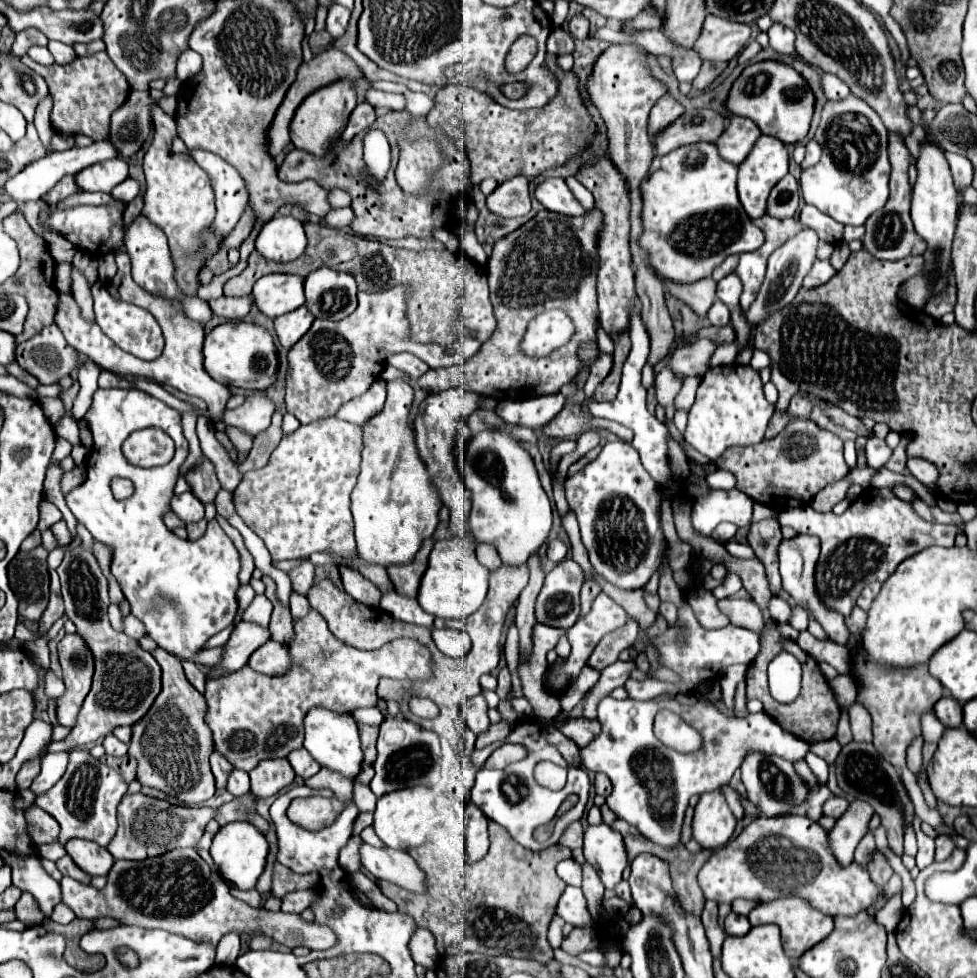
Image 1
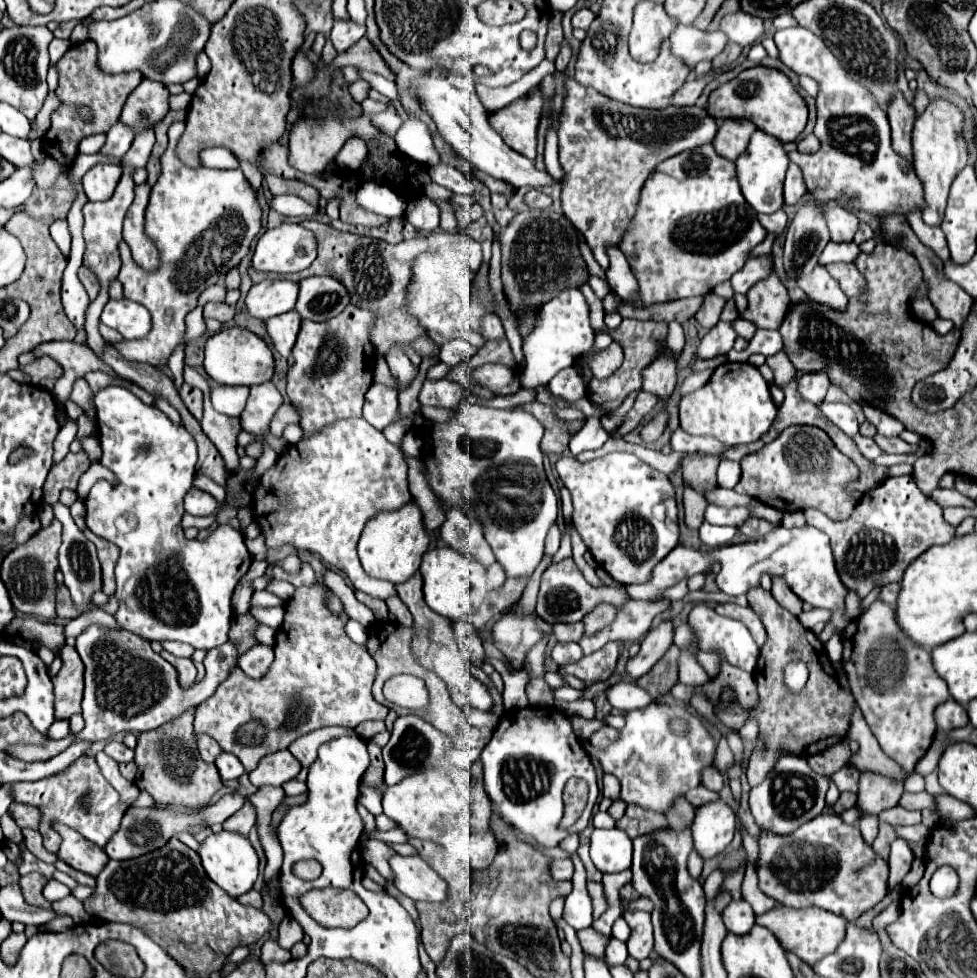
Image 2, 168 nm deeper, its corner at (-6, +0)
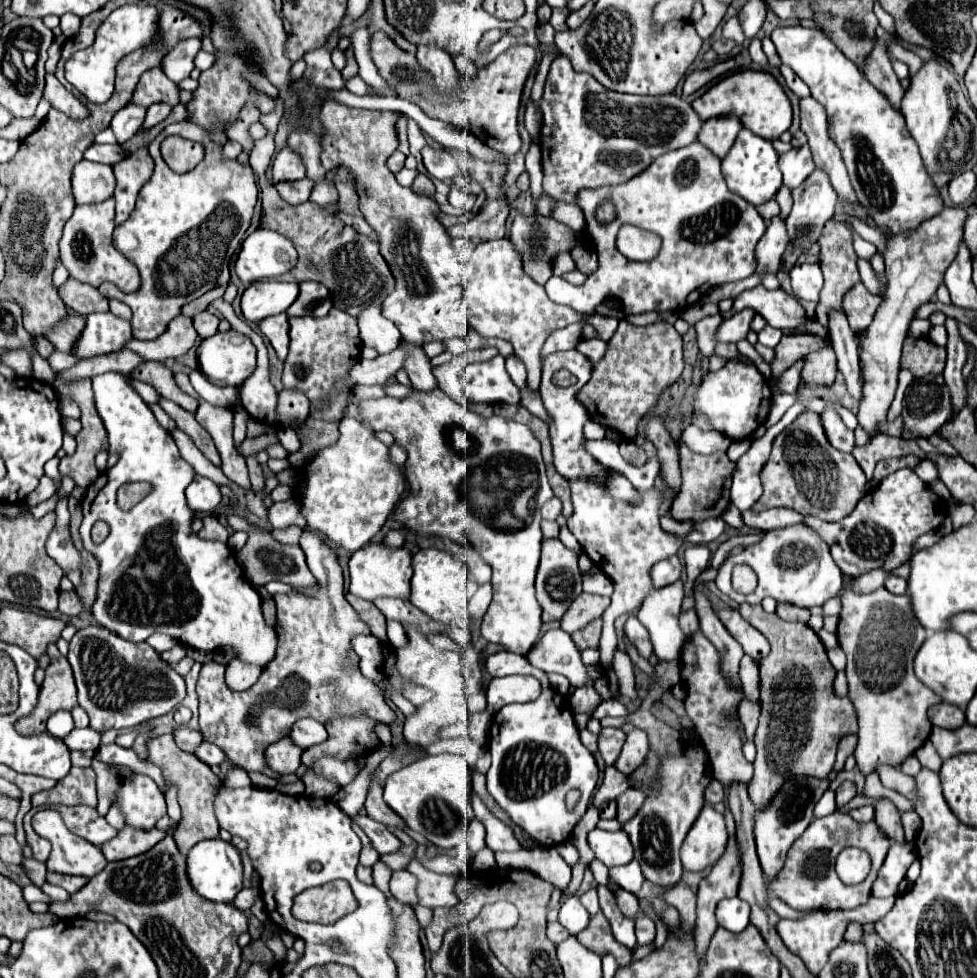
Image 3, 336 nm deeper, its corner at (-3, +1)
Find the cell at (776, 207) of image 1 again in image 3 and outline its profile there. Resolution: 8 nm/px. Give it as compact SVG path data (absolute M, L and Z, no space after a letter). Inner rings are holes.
M809 146L793 148L791 152L781 154L779 168L783 172L783 186L787 186L789 190L799 188L803 184L803 180L809 178L809 172L813 172L813 168L815 168Z

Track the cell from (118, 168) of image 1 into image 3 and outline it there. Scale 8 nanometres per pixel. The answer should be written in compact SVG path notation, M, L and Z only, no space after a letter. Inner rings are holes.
M81 160L73 170L73 196L77 204L95 204L113 196L115 176L107 164Z

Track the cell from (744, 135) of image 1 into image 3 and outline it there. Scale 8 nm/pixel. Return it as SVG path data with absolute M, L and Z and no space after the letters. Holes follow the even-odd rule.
M737 116L709 118L703 124L701 134L697 138L711 152L715 152L719 158L725 158L737 138L737 134L741 132L741 128L743 128L743 124L741 124L741 120L737 120Z

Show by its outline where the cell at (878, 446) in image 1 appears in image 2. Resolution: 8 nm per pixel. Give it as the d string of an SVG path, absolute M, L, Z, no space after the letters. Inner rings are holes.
M860 433L858 435L854 435L854 443L858 445L858 449L860 449L860 453L866 457L866 459L876 459L878 455L882 455L882 449L874 443L874 439L870 439L870 437L862 437Z

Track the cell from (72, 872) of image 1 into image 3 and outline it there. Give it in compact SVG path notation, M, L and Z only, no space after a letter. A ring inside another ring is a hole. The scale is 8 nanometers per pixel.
M47 872L47 880L51 884L65 888L69 894L75 894L77 890L81 890L89 882L85 876L67 876L67 874L57 874L57 872Z

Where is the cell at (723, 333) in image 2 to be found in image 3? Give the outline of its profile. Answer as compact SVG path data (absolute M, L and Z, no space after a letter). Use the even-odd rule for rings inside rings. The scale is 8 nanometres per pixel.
M741 310L737 314L733 314L731 318L723 320L721 326L717 328L715 332L715 340L721 344L721 342L739 342L747 336L749 332L749 324L753 320L755 312L753 310Z

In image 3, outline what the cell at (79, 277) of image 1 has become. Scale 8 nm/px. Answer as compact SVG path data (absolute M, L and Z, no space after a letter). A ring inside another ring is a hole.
M177 316L171 324L167 334L159 336L159 340L153 342L139 342L139 340L129 340L125 344L127 350L139 354L143 360L157 360L165 362L169 358L179 358L183 356L197 340L197 332L191 324L191 318L187 316Z

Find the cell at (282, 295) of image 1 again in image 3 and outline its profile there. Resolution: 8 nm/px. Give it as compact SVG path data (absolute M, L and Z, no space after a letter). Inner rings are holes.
M255 282L241 296L243 316L251 322L259 322L267 316L285 312L299 294L299 284L295 282Z

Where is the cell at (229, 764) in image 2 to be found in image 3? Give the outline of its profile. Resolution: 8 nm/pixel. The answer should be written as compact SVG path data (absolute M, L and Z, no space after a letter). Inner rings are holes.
M201 742L201 746L195 750L195 756L209 766L221 766L227 760L225 752L221 752L221 748L211 742Z

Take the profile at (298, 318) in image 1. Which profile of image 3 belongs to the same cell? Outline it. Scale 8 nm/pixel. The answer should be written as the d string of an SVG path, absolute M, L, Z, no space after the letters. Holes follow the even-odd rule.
M275 314L271 318L265 318L259 322L259 328L269 338L279 360L285 360L287 348L289 348L289 316L287 314Z

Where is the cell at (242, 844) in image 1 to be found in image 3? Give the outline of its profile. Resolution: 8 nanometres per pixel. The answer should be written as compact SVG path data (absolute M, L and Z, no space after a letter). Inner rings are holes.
M211 838L193 846L187 854L187 874L193 888L211 902L233 902L243 888L243 862L239 850L221 838Z

